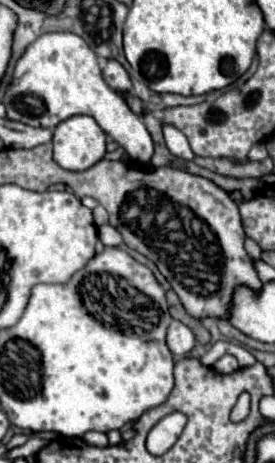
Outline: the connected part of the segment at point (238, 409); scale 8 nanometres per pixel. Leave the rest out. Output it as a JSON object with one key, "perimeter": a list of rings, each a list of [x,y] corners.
{"perimeter":[[[243,392],[233,407],[230,413],[230,419],[232,422],[240,422],[244,420],[250,412],[250,395],[247,392]]]}

